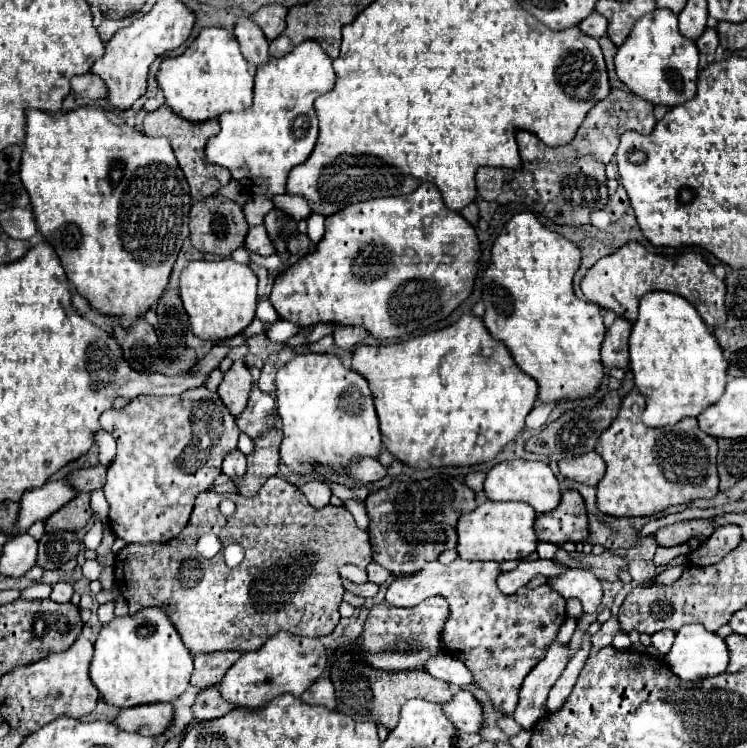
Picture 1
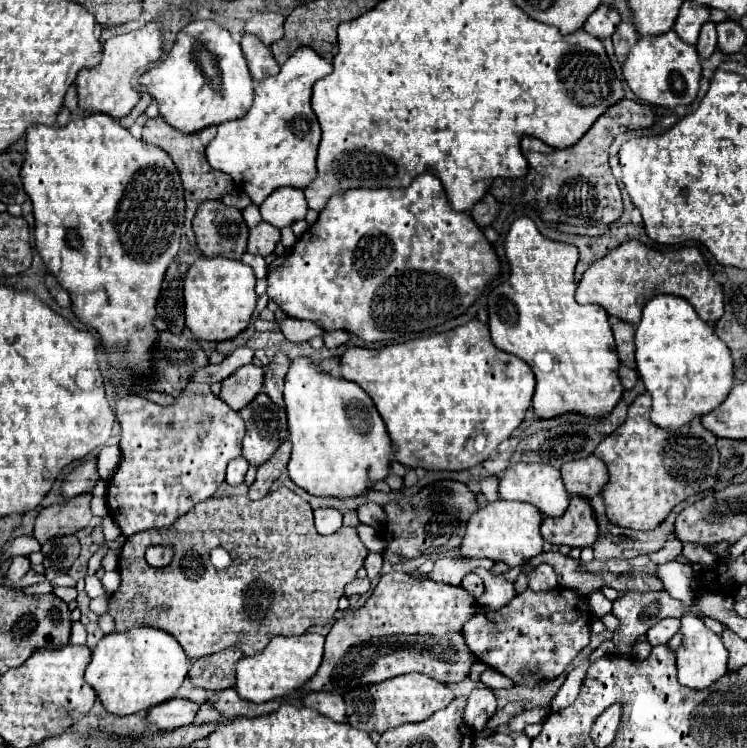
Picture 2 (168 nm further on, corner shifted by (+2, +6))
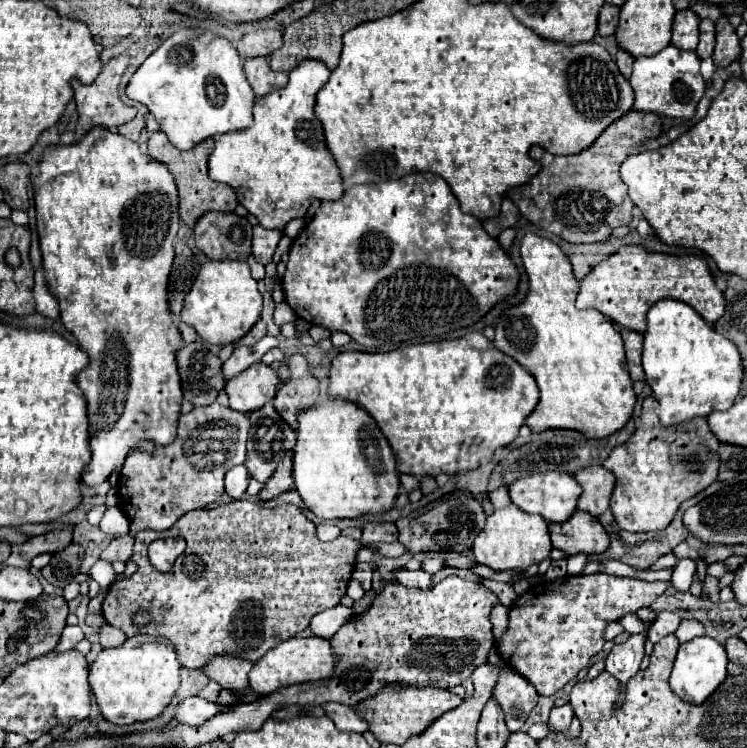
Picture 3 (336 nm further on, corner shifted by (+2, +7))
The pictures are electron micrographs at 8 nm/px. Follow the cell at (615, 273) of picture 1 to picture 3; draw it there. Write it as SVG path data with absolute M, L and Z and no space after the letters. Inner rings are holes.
M626 245L618 253L604 259L584 277L576 299L578 309L598 309L610 321L636 333L646 331L646 313L660 299L680 299L688 303L704 321L716 323L724 315L724 295L714 285L704 259L694 255L674 257L664 253L648 253L640 245Z

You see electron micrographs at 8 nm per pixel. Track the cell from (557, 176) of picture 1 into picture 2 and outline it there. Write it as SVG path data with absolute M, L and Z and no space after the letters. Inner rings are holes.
M622 98L618 104L610 106L606 114L602 114L598 122L594 122L592 128L570 148L558 150L544 146L538 138L524 136L520 144L522 154L528 160L528 174L522 178L496 178L488 194L502 204L530 204L548 224L568 222L572 226L586 226L596 220L610 224L622 214L622 196L608 166L608 148L618 134L650 128L652 124L654 114L648 104Z

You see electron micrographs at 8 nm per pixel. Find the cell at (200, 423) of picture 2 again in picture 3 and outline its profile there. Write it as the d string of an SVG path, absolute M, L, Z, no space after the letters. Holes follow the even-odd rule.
M220 403L194 407L192 413L180 415L178 437L154 453L142 449L132 451L118 479L118 507L130 519L130 535L144 529L166 531L178 517L188 511L204 509L224 495L224 475L246 459L246 439L250 421L246 413L238 413Z

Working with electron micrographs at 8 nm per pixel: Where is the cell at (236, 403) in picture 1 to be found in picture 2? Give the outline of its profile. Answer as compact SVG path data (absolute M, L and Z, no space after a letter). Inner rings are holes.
M248 364L244 368L238 368L234 374L230 374L224 382L222 382L222 390L220 390L220 398L232 408L232 410L242 410L248 402L252 402L252 398L262 390L262 378L264 378L264 370Z

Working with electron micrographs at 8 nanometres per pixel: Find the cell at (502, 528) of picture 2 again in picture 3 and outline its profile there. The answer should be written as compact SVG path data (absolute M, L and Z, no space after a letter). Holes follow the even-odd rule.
M516 505L496 509L486 519L486 527L476 537L472 551L476 563L488 565L494 571L526 571L528 567L542 563L552 551L548 521L544 521L540 515L528 515Z

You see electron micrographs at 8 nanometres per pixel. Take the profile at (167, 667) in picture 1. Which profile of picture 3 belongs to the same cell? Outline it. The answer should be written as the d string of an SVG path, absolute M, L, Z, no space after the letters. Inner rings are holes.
M136 635L116 649L100 651L98 659L90 667L90 689L106 721L120 727L132 725L162 715L180 685L180 669L182 665L176 659L170 641L162 637Z

